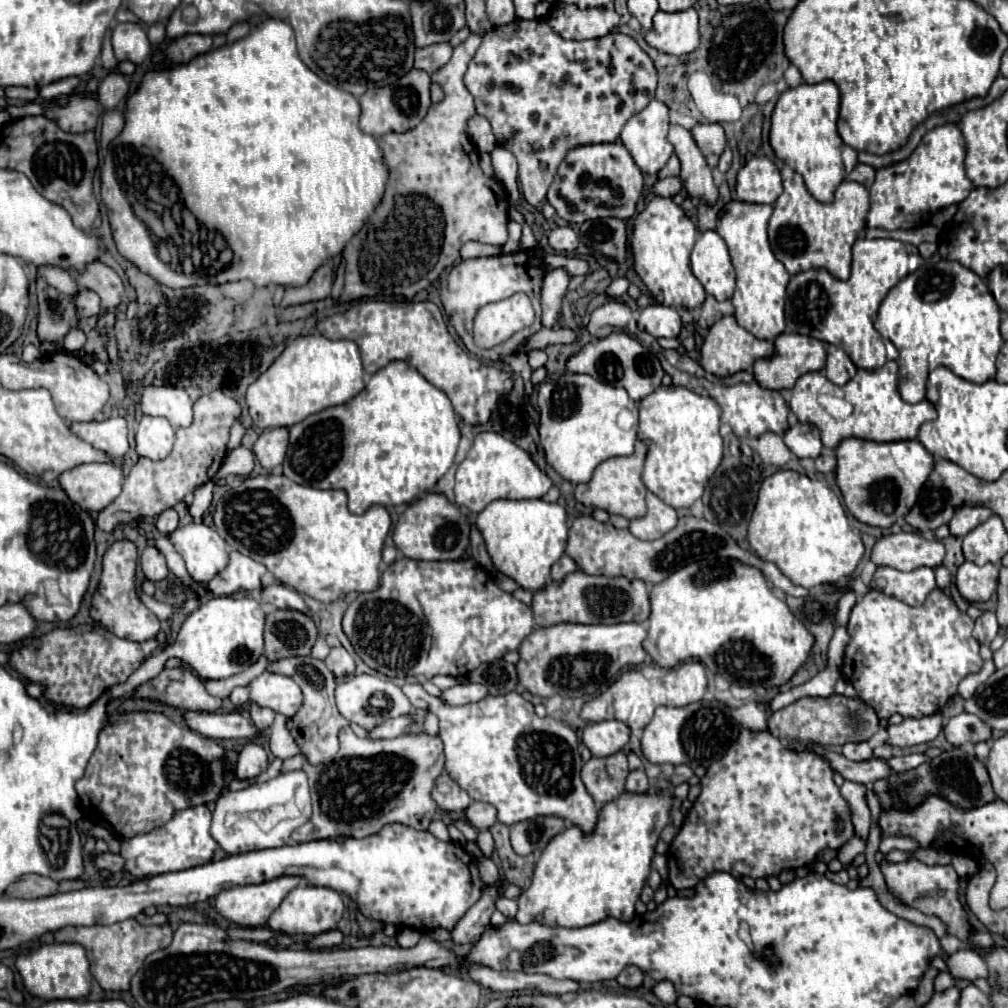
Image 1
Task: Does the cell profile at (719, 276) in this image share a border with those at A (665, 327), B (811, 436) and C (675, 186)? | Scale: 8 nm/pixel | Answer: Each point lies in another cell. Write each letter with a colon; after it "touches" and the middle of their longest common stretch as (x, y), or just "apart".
A: apart
B: apart
C: apart

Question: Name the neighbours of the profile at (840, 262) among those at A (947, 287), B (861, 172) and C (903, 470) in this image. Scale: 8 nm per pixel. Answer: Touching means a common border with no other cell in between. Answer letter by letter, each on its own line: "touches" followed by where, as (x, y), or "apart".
A: apart
B: touches (858, 182)
C: apart

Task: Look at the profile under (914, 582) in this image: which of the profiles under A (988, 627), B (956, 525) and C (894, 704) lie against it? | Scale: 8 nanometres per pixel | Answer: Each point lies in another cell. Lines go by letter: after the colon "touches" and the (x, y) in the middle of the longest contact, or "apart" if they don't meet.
A: apart
B: apart
C: touches (901, 599)

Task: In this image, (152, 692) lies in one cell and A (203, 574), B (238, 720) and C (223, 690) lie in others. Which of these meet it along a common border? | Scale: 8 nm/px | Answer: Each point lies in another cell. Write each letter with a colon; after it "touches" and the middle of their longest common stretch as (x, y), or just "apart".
A: apart
B: touches (200, 711)
C: touches (209, 692)

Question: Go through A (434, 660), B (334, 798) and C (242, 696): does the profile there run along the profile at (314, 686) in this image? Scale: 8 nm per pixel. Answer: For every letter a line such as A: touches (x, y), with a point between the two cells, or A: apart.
A: apart
B: touches (332, 757)
C: touches (297, 685)

